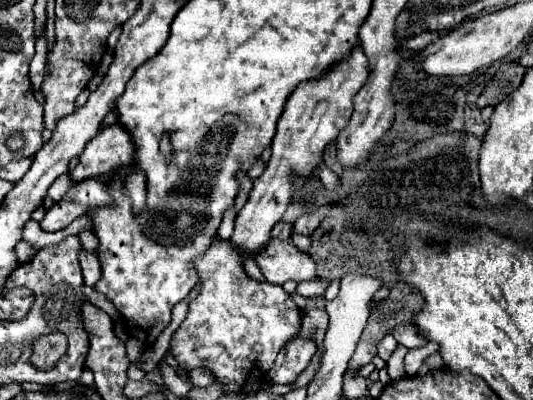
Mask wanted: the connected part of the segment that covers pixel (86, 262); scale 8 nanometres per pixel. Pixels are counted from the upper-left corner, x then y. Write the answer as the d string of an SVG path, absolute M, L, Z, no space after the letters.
M80 248L80 268L82 268L82 276L84 276L84 284L86 286L94 286L102 272L100 272L100 262L98 262L98 256L94 252L88 252L84 248Z

